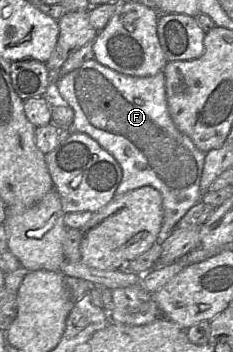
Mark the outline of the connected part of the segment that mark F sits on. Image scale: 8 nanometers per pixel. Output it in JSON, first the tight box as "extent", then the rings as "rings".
{"extent":[55,58,206,235],"rings":[[[93,58],[55,82],[57,98],[73,109],[73,131],[92,137],[119,163],[122,179],[115,196],[142,186],[151,186],[158,190],[163,207],[162,235],[170,233],[187,211],[201,200],[203,193],[200,180],[206,153],[198,150],[190,138],[176,128],[168,109],[163,70],[153,76],[126,75],[100,64]]]}

